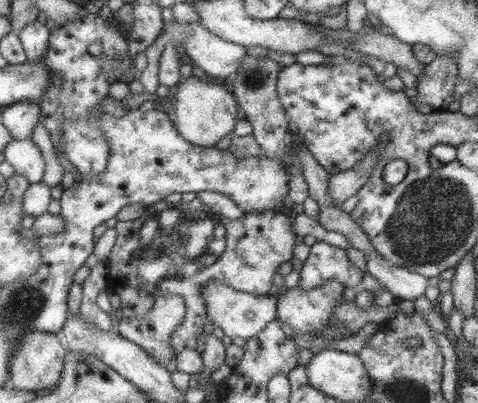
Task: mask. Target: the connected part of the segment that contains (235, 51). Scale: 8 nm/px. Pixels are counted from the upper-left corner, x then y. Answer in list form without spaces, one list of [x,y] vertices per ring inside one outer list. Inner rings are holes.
[[[175,20],[171,22],[165,22],[161,32],[157,35],[157,38],[144,50],[147,66],[136,77],[142,84],[145,92],[149,94],[154,93],[155,89],[159,85],[157,82],[157,64],[162,53],[163,47],[166,44],[176,44],[184,55],[186,61],[195,64],[203,70],[208,77],[221,76],[226,78],[232,72],[235,72],[237,65],[241,62],[243,55],[245,54],[245,47],[234,42],[227,42],[222,38],[219,38],[216,34],[209,32],[206,28],[199,25],[197,22],[191,24],[179,24]]]

